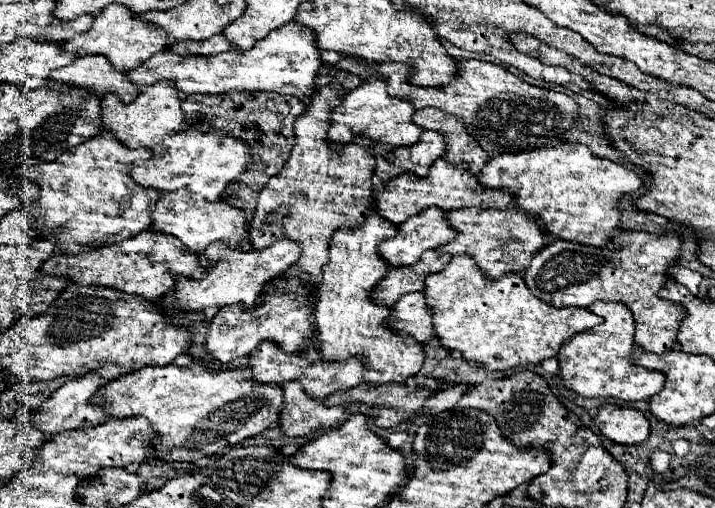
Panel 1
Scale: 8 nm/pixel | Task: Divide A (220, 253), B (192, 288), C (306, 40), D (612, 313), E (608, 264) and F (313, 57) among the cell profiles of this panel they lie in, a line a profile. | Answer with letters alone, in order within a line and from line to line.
A B
C F
D
E

